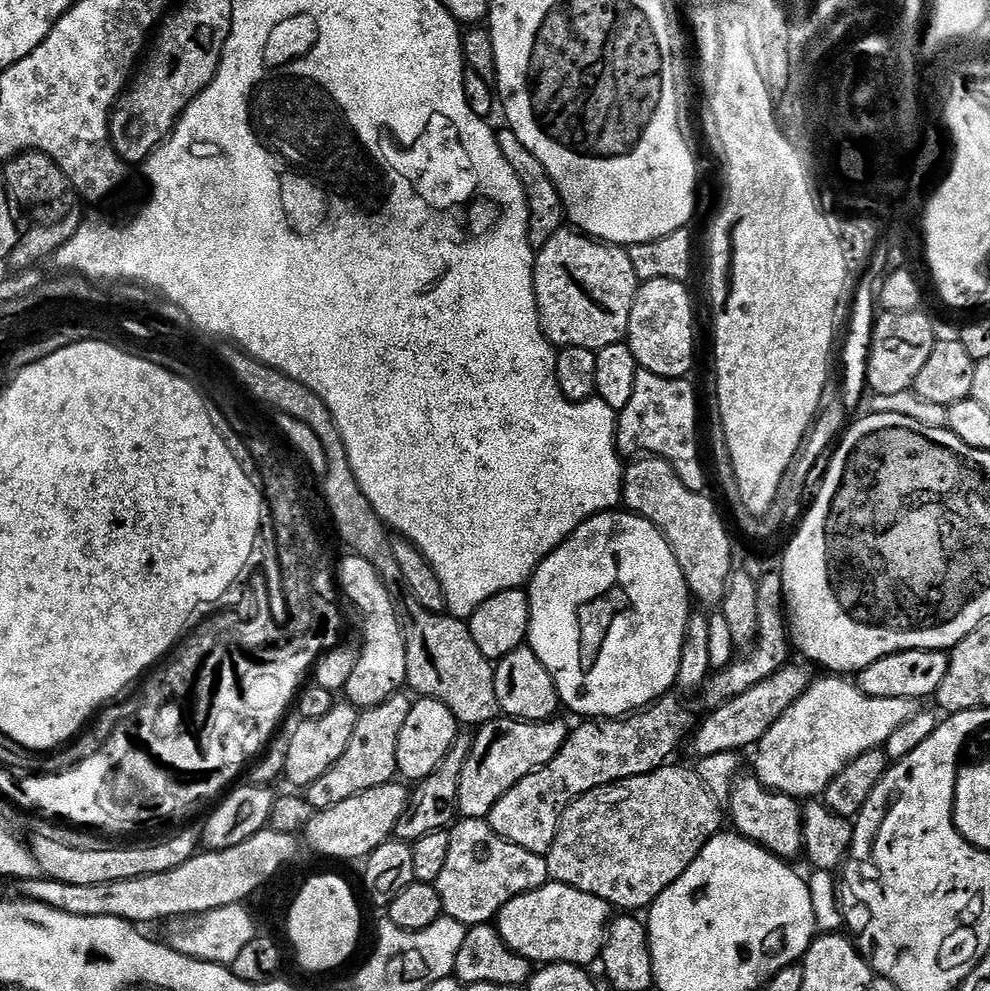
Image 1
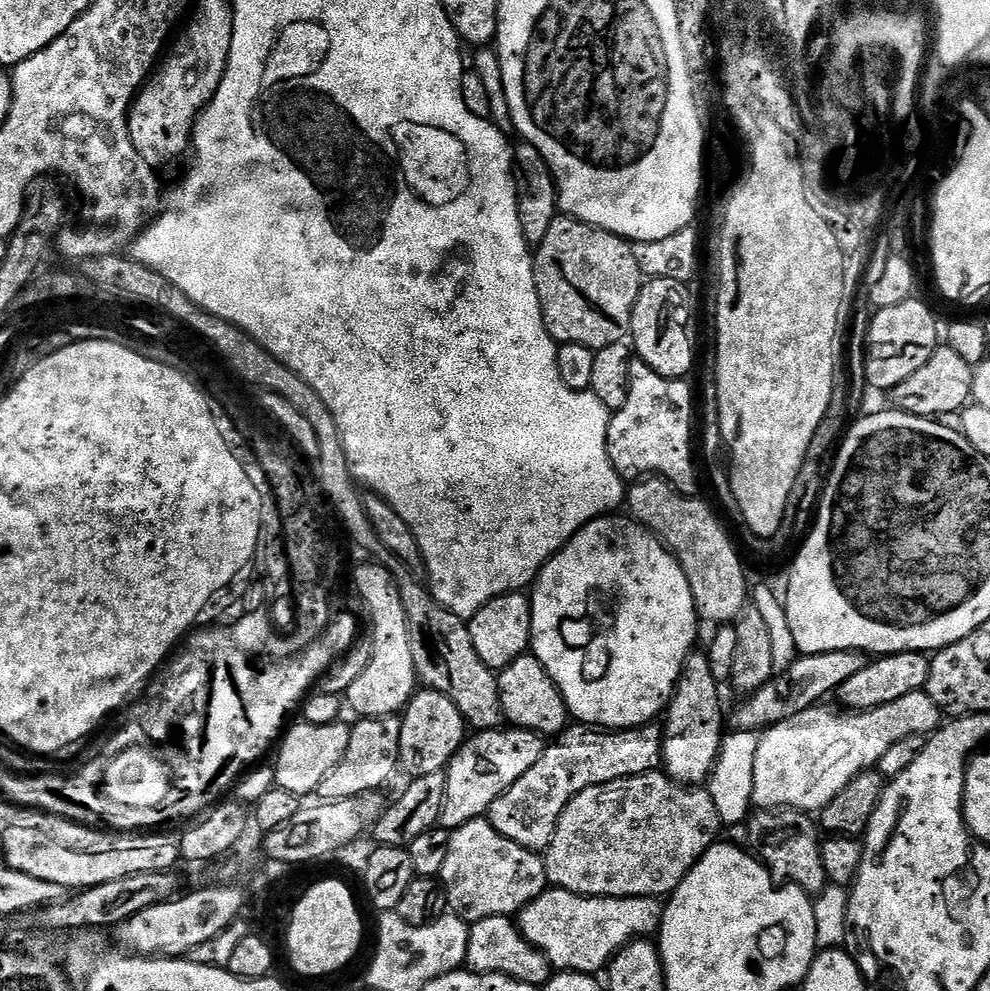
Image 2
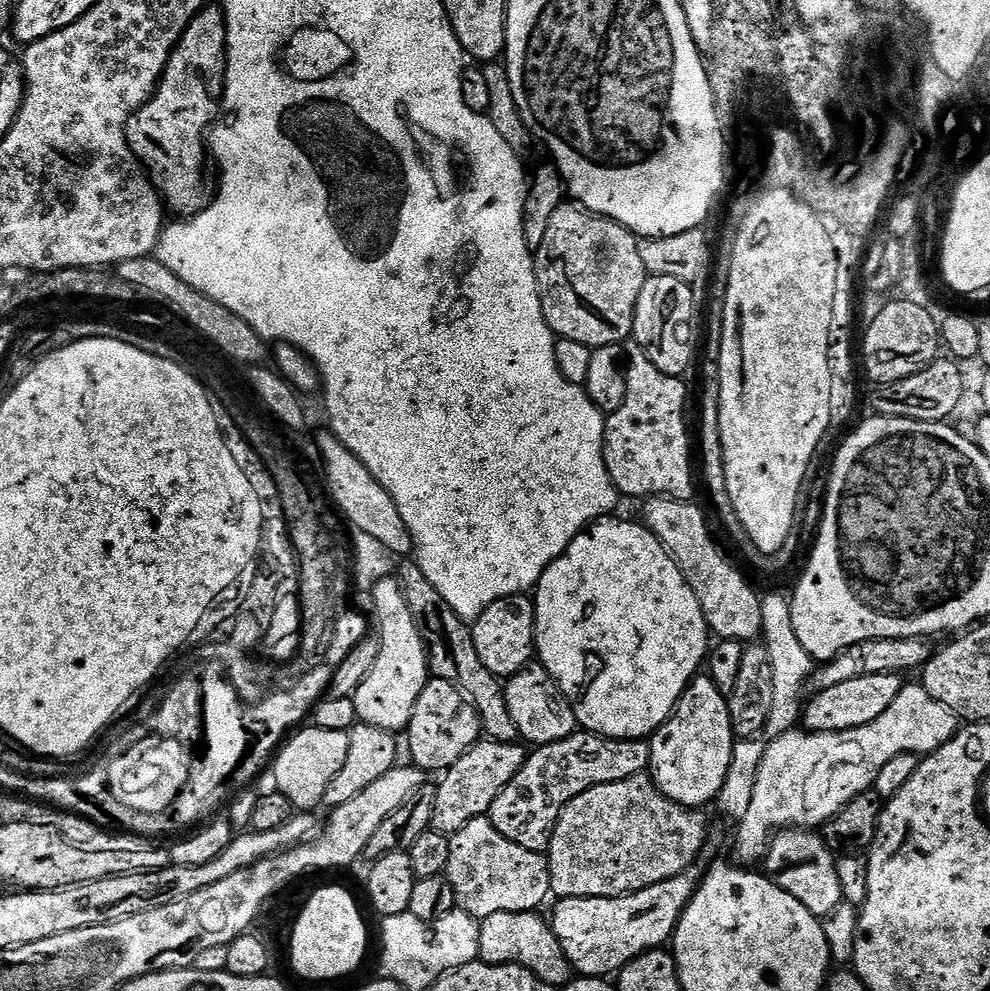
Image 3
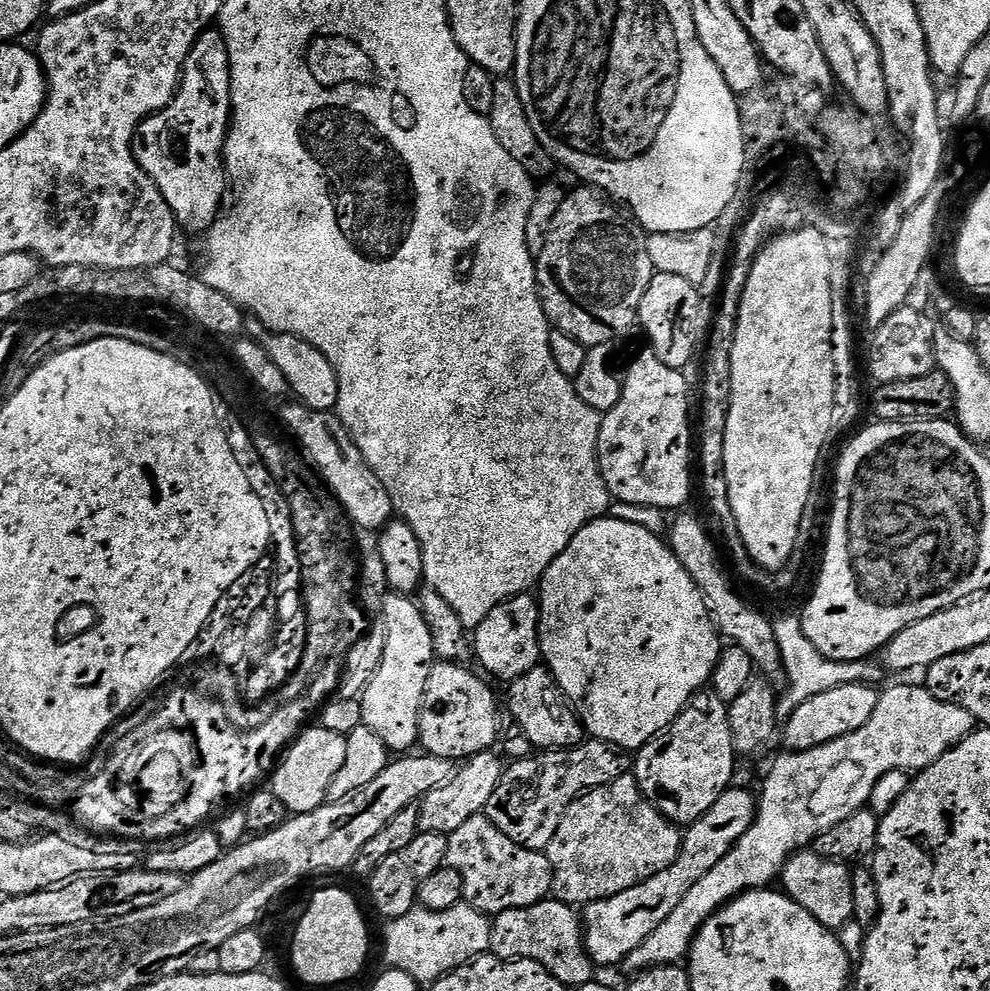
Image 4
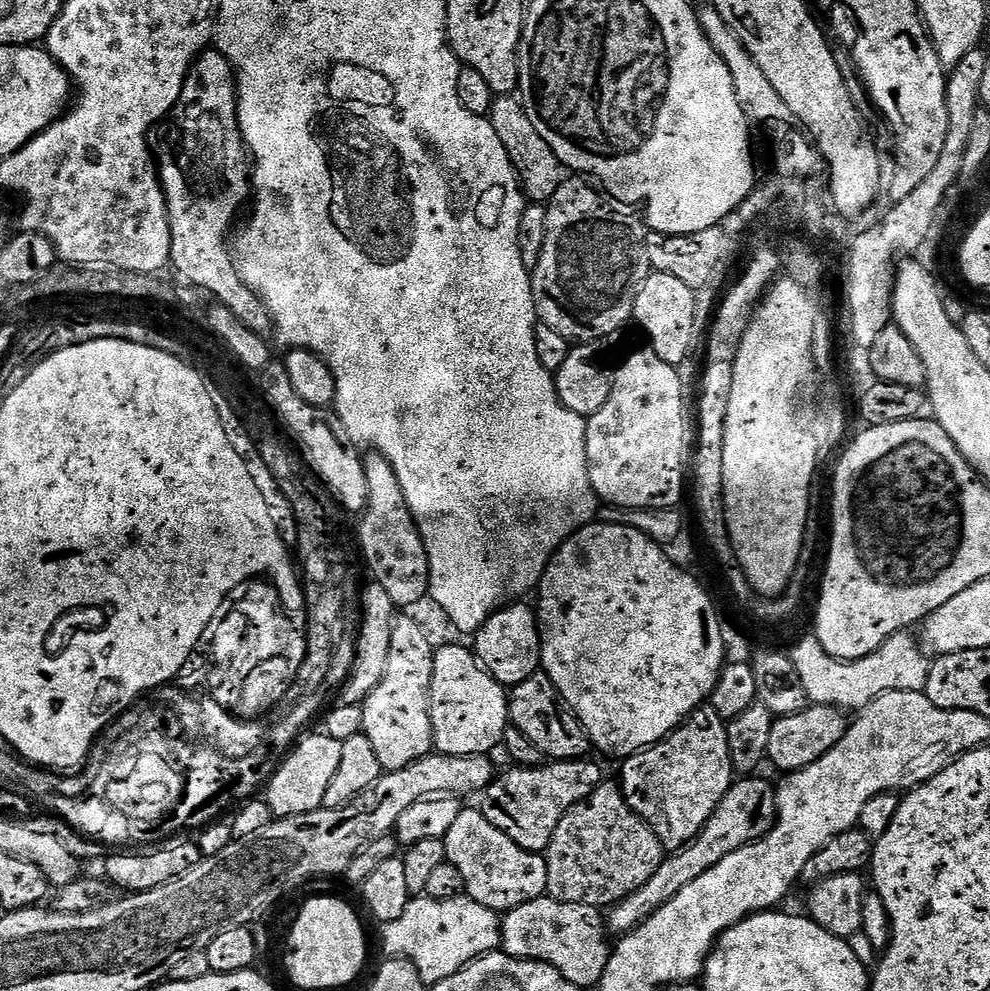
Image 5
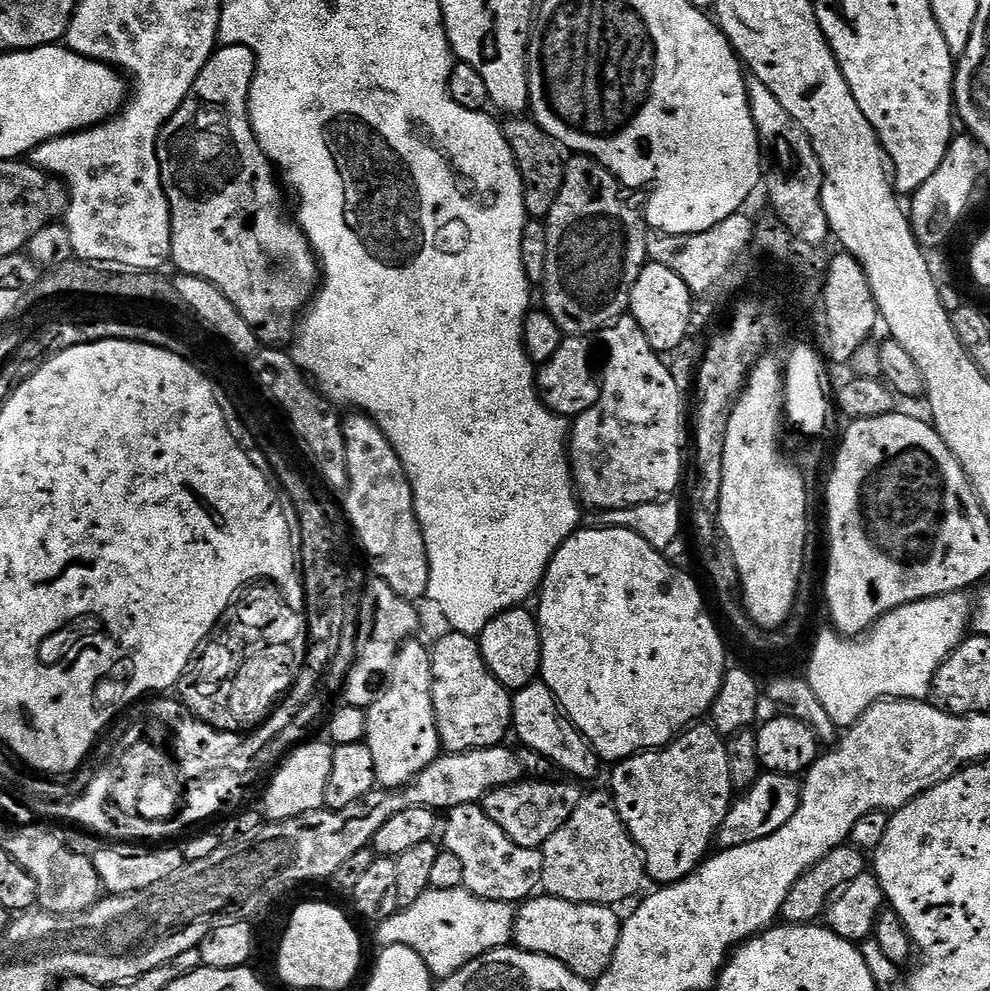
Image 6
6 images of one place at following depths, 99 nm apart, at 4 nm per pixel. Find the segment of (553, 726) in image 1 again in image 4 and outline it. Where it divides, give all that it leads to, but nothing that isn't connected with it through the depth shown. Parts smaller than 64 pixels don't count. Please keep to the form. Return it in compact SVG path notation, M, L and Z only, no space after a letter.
M492 750L472 756L467 762L459 765L455 778L449 784L438 786L438 790L426 794L418 804L420 810L419 831L433 832L449 837L454 830L458 830L458 826L470 822L470 818L481 815L484 807L490 802L490 794L494 794L504 773L505 765L500 764L499 759L501 760L501 757Z

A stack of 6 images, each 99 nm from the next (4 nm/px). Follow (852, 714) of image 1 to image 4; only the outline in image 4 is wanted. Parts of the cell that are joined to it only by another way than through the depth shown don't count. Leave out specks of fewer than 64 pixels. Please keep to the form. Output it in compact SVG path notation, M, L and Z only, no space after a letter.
M896 684L893 688L880 692L878 706L874 714L870 714L870 722L866 722L862 730L854 730L854 734L846 734L814 750L785 751L784 756L773 762L772 769L764 780L764 789L758 792L756 817L750 830L746 830L746 834L742 834L742 838L738 838L738 842L728 851L726 858L722 858L722 862L718 862L718 866L714 866L714 870L710 870L710 874L706 874L706 878L702 878L698 886L694 886L690 894L686 894L682 902L678 902L678 906L674 906L674 914L670 914L670 918L666 918L666 922L662 922L662 926L658 926L658 930L654 930L654 934L650 934L646 942L642 942L642 946L638 946L638 950L627 956L623 967L629 968L632 974L639 974L663 964L680 964L687 957L700 928L715 912L743 892L767 889L771 885L768 883L783 873L786 862L793 854L807 849L822 833L830 830L830 826L838 826L842 818L850 818L850 814L865 807L870 798L870 790L874 790L882 774L921 772L938 762L942 754L958 746L973 731L972 715L962 710L962 706L938 702L923 686L915 688L912 684Z

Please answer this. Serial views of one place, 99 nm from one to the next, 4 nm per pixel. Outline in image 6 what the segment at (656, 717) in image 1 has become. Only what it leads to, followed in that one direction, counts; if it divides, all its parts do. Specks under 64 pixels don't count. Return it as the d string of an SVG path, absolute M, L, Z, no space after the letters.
M521 778L510 786L502 786L495 788L493 792L487 792L482 807L490 822L494 822L494 826L498 826L498 830L502 830L502 834L506 834L510 842L523 848L543 849L550 834L562 830L562 826L566 826L570 819L570 814L578 810L578 802L582 795L579 783L560 783L556 780Z

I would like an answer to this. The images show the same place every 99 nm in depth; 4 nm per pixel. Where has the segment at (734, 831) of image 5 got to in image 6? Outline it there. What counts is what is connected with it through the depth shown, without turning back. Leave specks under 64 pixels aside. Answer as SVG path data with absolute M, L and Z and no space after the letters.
M764 772L741 795L744 796L741 800L740 797L733 799L720 831L716 834L715 843L721 849L726 849L770 838L770 834L782 830L782 826L786 826L786 822L794 818L800 805L801 787L801 781L795 776L779 776L776 772Z

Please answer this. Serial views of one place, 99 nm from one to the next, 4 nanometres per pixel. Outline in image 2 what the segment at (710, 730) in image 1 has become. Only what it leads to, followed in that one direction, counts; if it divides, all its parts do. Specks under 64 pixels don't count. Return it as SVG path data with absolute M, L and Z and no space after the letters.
M827 652L813 656L801 655L793 660L792 665L779 674L773 675L772 680L762 690L751 693L748 700L736 713L731 713L730 724L735 731L752 731L763 733L780 724L783 720L792 720L794 714L802 714L802 710L815 708L828 695L839 693L842 682L858 674L870 662L863 652Z

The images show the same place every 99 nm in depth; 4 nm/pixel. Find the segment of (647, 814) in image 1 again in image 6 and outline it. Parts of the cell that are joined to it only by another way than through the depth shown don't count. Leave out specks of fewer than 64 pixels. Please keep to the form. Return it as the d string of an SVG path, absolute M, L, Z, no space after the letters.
M607 791L581 795L578 810L562 830L550 834L542 851L543 891L571 904L620 906L646 884L644 854L630 838Z

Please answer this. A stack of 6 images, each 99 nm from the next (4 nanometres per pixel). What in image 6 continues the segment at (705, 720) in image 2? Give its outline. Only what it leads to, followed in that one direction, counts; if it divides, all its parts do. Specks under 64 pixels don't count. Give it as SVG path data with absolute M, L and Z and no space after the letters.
M700 722L681 732L671 744L638 752L613 768L612 803L644 854L647 879L663 886L692 875L713 851L716 834L734 799L725 737L711 723Z

